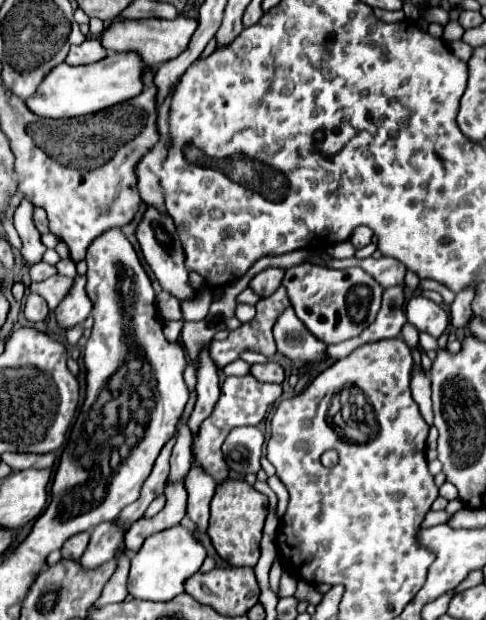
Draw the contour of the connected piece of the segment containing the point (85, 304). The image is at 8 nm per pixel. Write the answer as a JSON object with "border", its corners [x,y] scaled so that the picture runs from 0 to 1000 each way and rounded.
{"border":[[[158,444],[150,463],[130,479],[121,495],[113,498],[117,518],[130,531],[150,527],[158,521],[171,521],[191,498],[191,489],[187,489],[187,482],[179,479],[179,469],[175,469],[175,456],[179,456],[175,444]]]}

